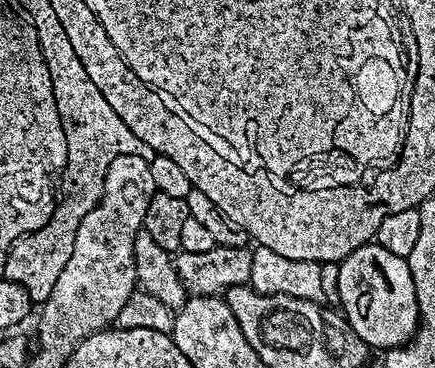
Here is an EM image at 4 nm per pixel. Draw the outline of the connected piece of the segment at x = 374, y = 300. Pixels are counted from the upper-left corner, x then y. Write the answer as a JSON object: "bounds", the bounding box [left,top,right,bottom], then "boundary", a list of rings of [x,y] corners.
{"bounds":[336,244,419,352],"boundary":[[[370,244],[354,248],[351,256],[344,258],[336,270],[341,297],[339,306],[341,310],[345,309],[345,318],[359,341],[390,352],[404,346],[416,335],[419,321],[417,297],[406,259]]]}

